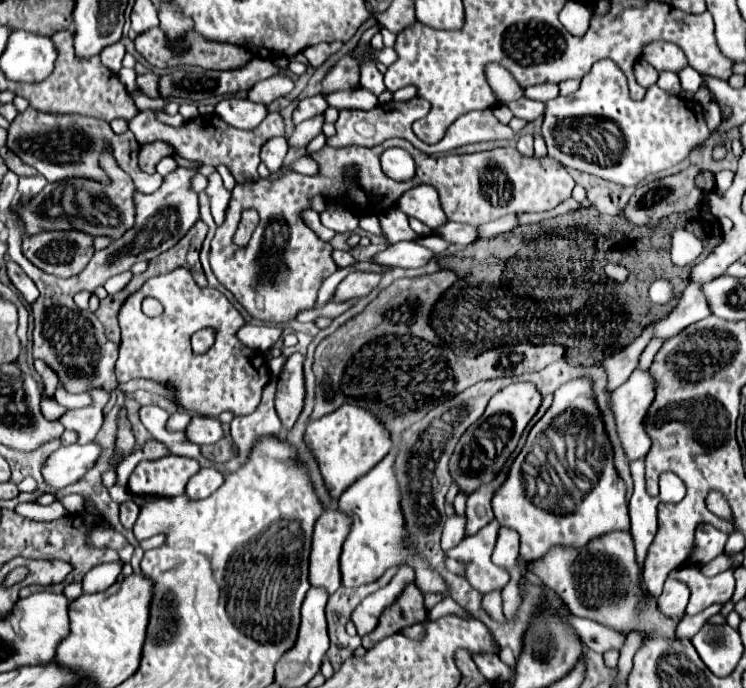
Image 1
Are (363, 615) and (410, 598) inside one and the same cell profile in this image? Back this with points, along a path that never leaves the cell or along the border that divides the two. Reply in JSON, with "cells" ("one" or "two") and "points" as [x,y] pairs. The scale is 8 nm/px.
{"cells":"two","points":[[362,637],[374,631],[382,612],[398,599],[407,583],[414,582]]}

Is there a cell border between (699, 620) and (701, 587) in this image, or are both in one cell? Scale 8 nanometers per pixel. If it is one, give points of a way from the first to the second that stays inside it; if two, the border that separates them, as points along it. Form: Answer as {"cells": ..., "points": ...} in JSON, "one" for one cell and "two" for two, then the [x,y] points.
{"cells":"two","points":[[684,616],[693,616],[699,614],[700,612],[703,612],[706,608],[708,608],[708,606],[711,606],[715,603],[724,603]]}

